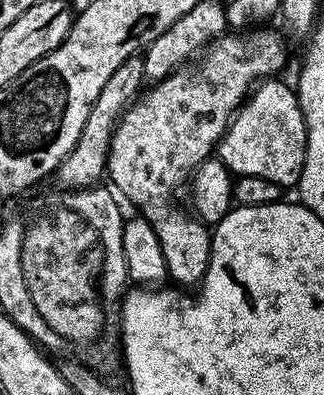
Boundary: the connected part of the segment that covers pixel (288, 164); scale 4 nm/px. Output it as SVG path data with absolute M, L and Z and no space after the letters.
M263 80L254 87L227 125L222 141L216 147L216 154L231 175L263 178L274 182L280 188L286 188L290 185L293 187L301 179L302 167L306 165L306 118L298 103L297 93L278 81Z

